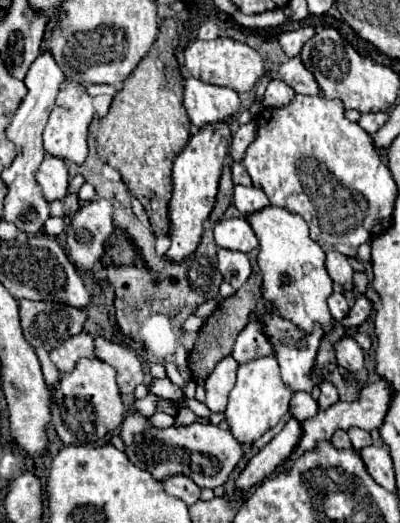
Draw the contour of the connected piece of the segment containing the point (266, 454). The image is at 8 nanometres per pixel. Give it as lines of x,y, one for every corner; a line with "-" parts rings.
290,419
284,429
258,453
250,459
250,463
246,465
246,469
242,471
242,475
238,477
236,481
236,487
238,489
248,489
252,487
254,483
262,481
268,473
272,473
272,469
282,463
290,453
292,449
296,447
298,439
302,435
302,427
296,419

